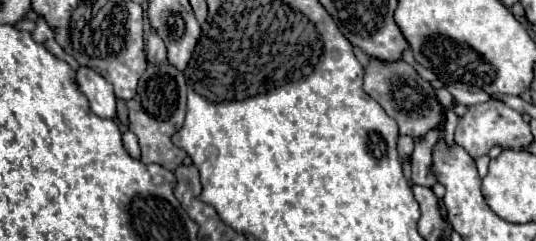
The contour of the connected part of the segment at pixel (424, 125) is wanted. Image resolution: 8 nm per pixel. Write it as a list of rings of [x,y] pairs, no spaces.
[[[371,60],[369,68],[365,70],[363,88],[373,100],[377,100],[381,104],[385,114],[399,124],[401,134],[411,134],[415,140],[419,140],[425,132],[443,124],[443,114],[441,114],[439,102],[435,100],[435,90],[431,88],[431,84],[427,80],[417,76],[413,66],[409,66],[403,60],[393,62],[393,64]]]

